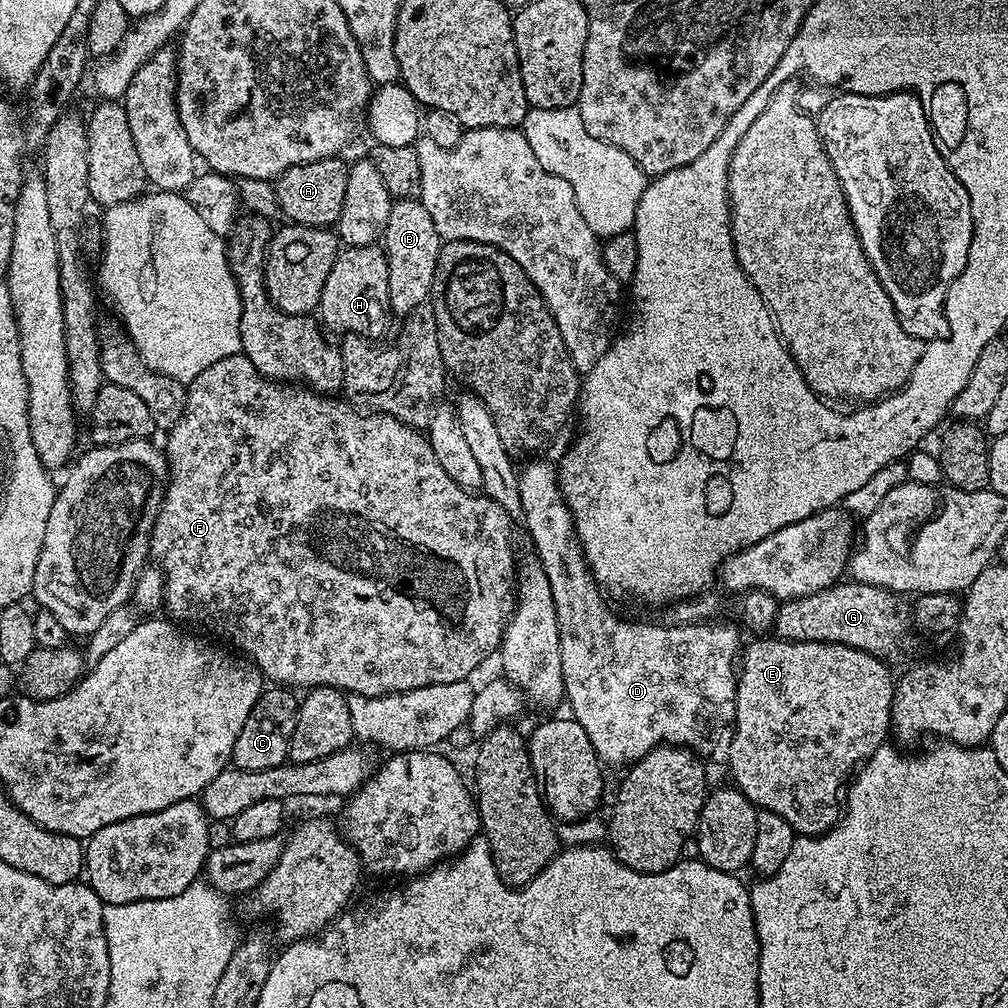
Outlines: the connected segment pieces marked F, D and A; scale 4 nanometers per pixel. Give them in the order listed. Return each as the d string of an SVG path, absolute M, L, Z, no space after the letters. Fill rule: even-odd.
M241 354L222 358L218 362L214 362L214 366L206 366L206 370L202 370L202 374L198 374L198 378L192 380L187 389L184 413L178 418L177 424L166 432L166 438L168 438L168 448L166 447L168 479L164 490L164 501L160 507L158 518L152 527L152 543L150 545L150 552L155 563L164 572L163 607L168 608L169 613L167 612L167 615L173 621L183 622L185 625L201 624L202 627L209 628L213 632L213 634L211 633L213 637L221 636L222 639L229 640L233 644L233 646L231 645L233 649L241 648L241 650L236 650L239 650L247 659L251 660L260 669L261 674L273 685L291 686L293 689L300 688L299 690L323 686L339 688L345 694L356 693L366 696L394 695L418 690L419 687L426 687L431 684L467 680L472 676L471 672L491 652L493 655L499 649L500 639L504 637L506 617L509 615L510 605L514 600L516 586L518 556L512 553L513 517L509 516L506 510L502 510L502 506L498 506L498 502L494 502L489 496L477 494L475 491L458 486L458 482L454 482L454 478L450 478L450 474L446 474L446 470L442 470L438 458L434 458L434 450L430 446L427 435L421 429L414 428L411 424L403 424L398 418L379 410L365 414L363 411L353 408L344 398L333 398L331 395L321 394L307 386L293 386L288 382L270 380L260 373L254 366L254 362L250 362L250 358Z
M544 458L533 459L536 460L533 464L528 464L525 468L521 467L519 469L518 494L520 495L522 521L524 520L528 526L528 532L532 535L532 544L536 547L534 555L540 561L542 570L546 570L546 578L550 578L550 594L554 594L554 606L558 614L560 645L562 646L564 695L566 704L572 707L572 712L570 712L571 719L578 721L582 726L582 730L586 730L596 755L600 757L605 765L624 764L623 766L631 766L660 745L682 746L686 740L692 740L692 736L688 736L688 728L692 728L692 712L696 712L696 708L700 708L700 688L704 688L704 692L708 692L708 696L712 696L712 700L728 700L728 696L736 696L738 657L742 652L742 644L740 648L741 629L739 627L736 629L732 624L716 624L717 622L669 626L663 622L657 622L657 624L631 624L628 620L619 620L604 605L604 600L600 597L601 589L598 587L596 579L592 577L592 572L584 560L584 551L580 548L580 539L576 536L576 526L572 522L572 511L568 509L568 503L565 502L564 495L560 493L557 469L553 465L551 468L546 461L540 459Z
M340 156L306 162L302 166L290 166L274 181L279 215L293 224L305 224L311 228L332 228L342 214L342 202L346 199L348 164Z

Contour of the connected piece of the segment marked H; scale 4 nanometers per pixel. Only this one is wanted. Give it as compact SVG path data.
M379 243L358 246L348 246L336 257L334 266L330 266L330 275L326 278L326 286L322 286L322 298L318 309L318 320L329 333L340 332L339 334L359 334L367 336L369 340L376 342L388 328L388 283L390 282L390 270L388 259L383 247Z

